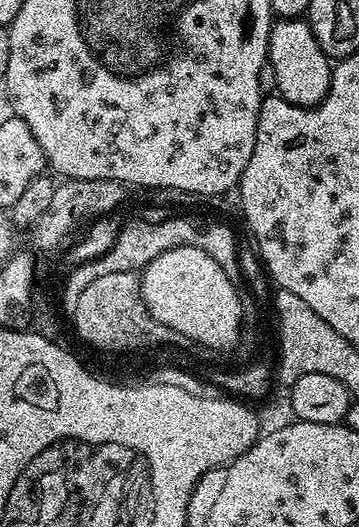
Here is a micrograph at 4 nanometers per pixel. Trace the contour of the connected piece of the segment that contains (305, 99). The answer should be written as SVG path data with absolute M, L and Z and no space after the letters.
M280 19L268 36L268 63L274 67L275 92L295 105L317 105L330 91L333 62L322 51L314 31L304 19Z

